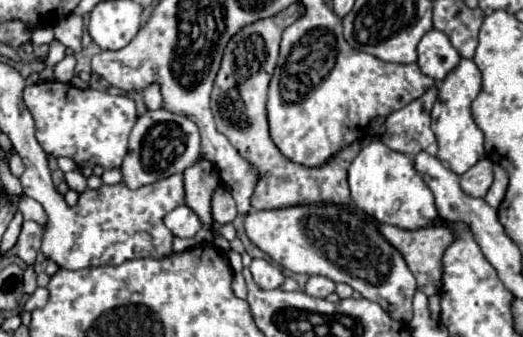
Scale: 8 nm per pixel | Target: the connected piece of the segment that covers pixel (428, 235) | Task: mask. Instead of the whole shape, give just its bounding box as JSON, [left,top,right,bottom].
[380,224,454,296]

